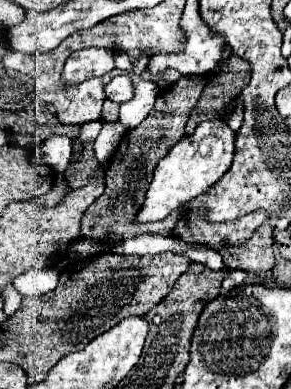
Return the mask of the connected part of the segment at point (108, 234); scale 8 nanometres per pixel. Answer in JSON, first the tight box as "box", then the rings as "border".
{"box":[81,76,207,242],"border":[[[181,76],[169,90],[163,90],[159,94],[145,122],[123,136],[119,150],[109,160],[111,166],[107,170],[107,182],[105,182],[107,188],[103,196],[97,198],[97,202],[91,204],[81,218],[83,238],[93,238],[99,242],[119,242],[127,238],[137,238],[141,234],[159,234],[159,236],[173,234],[173,228],[181,216],[179,210],[175,214],[169,214],[165,220],[151,222],[151,224],[135,224],[135,214],[139,214],[139,206],[143,204],[143,198],[151,184],[157,162],[169,152],[173,144],[177,144],[185,136],[185,122],[189,120],[189,114],[193,106],[197,104],[205,82],[207,82],[207,76]]]}

